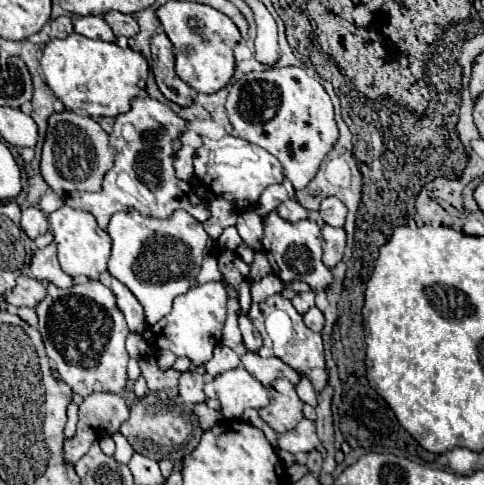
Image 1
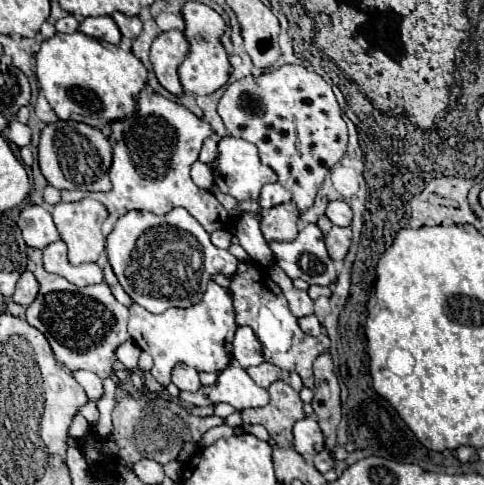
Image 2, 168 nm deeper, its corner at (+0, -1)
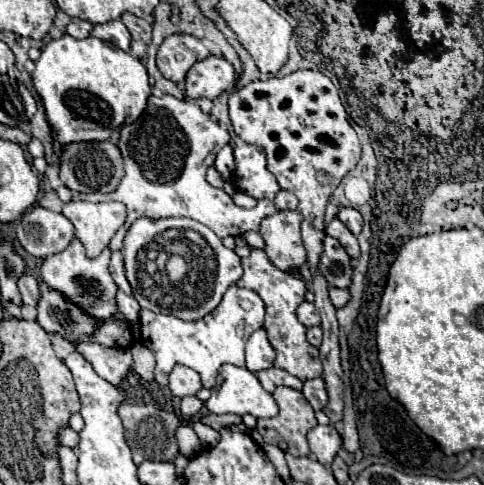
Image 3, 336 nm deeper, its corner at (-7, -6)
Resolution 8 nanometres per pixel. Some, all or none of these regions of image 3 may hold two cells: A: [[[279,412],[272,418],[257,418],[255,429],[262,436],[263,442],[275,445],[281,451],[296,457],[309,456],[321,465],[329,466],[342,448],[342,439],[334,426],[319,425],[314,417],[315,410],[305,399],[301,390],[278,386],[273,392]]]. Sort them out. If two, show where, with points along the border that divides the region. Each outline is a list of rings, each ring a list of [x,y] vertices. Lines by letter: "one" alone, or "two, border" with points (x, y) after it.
A: two, border (318, 425), (316, 424), (306, 434), (310, 454)

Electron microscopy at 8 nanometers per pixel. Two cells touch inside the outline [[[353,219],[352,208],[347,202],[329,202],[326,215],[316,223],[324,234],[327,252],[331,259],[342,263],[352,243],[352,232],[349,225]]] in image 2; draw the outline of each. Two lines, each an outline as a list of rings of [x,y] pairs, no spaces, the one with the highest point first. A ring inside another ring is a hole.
[[[333,201],[329,202],[326,208],[326,216],[336,226],[349,227],[353,219],[353,211],[347,202]]]
[[[326,215],[321,216],[318,220],[316,224],[324,234],[329,256],[333,261],[342,263],[352,243],[351,228],[336,226]]]

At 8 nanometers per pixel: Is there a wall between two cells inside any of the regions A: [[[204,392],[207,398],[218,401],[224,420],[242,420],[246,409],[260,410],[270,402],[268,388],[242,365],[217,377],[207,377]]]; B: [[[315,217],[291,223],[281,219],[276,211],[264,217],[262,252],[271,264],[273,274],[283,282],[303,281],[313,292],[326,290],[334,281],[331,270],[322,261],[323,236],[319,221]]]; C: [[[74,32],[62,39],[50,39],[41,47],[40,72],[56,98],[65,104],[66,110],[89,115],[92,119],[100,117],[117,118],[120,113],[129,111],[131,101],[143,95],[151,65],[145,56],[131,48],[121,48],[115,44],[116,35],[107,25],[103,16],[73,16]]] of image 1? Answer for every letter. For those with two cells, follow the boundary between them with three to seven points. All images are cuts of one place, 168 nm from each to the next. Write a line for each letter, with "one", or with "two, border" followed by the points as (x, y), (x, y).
A: one
B: one
C: two, border (73, 32), (84, 34), (90, 38), (114, 42)

